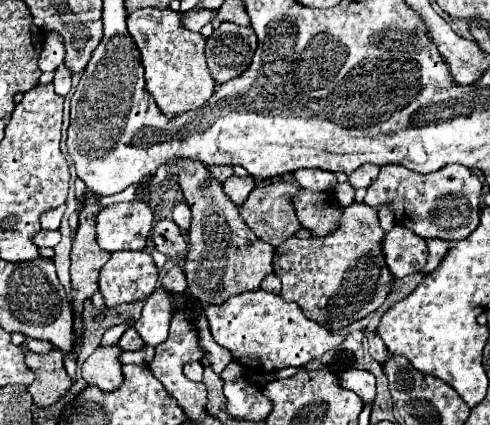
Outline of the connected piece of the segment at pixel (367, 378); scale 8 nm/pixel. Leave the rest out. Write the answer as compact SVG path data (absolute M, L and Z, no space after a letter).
M346 370L338 374L344 388L356 392L364 402L372 402L374 394L376 394L376 378L368 372L368 370Z

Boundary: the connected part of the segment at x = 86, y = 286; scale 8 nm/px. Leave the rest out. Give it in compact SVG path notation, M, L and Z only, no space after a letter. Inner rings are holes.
M86 192L86 202L80 208L80 226L72 244L72 266L70 266L70 276L72 276L72 312L74 312L74 348L68 352L74 358L80 356L80 346L82 346L82 308L84 302L90 300L96 292L98 292L98 272L100 268L108 262L110 254L100 250L96 244L96 230L94 230L94 220L96 220L96 212L100 212L98 206L98 196L92 196L92 192Z

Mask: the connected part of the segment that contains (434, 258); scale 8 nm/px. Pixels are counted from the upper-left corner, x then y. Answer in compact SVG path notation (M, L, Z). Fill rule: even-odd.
M428 240L426 244L428 244L428 264L424 266L424 272L432 272L438 268L440 260L450 250L450 242L448 240Z

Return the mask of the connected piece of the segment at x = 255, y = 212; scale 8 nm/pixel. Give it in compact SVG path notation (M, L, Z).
M272 182L268 186L256 186L252 190L252 194L248 196L248 200L240 206L240 216L244 218L244 222L250 226L250 230L264 242L272 244L272 246L280 246L286 238L294 236L302 226L300 220L296 216L296 208L294 208L294 198L298 196L300 186L294 182Z

